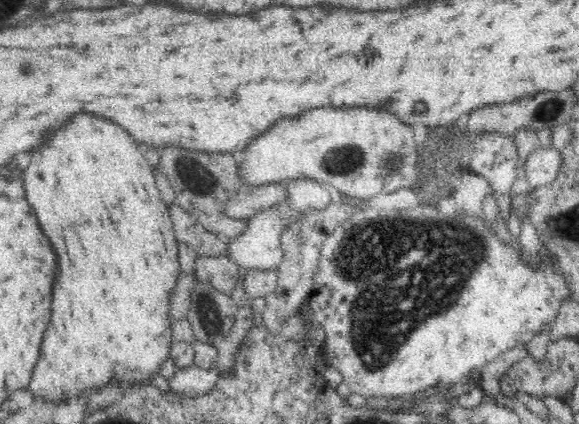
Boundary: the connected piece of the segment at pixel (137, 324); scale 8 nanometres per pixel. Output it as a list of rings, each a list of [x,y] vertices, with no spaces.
[[[77,114],[77,116],[73,116],[73,120],[69,120],[69,124],[65,124],[63,128],[55,130],[49,136],[45,146],[33,150],[31,164],[23,172],[27,202],[35,210],[35,214],[39,218],[39,224],[41,224],[41,230],[45,232],[45,236],[53,244],[53,248],[57,250],[55,252],[57,254],[57,280],[61,280],[61,282],[57,282],[53,286],[51,322],[49,322],[49,330],[45,332],[45,338],[43,338],[43,344],[41,344],[41,356],[39,356],[39,362],[37,362],[37,366],[41,366],[41,368],[39,370],[35,368],[33,378],[29,382],[29,388],[35,392],[35,398],[39,398],[39,400],[47,398],[47,400],[43,401],[57,402],[59,398],[61,398],[59,401],[75,399],[83,390],[99,388],[99,386],[103,386],[103,384],[107,384],[111,380],[120,380],[120,384],[125,390],[129,386],[139,386],[141,383],[149,381],[149,374],[159,373],[159,365],[166,360],[167,356],[170,356],[172,330],[170,329],[169,299],[182,272],[178,260],[179,247],[177,246],[173,221],[171,221],[170,208],[159,197],[159,190],[153,182],[153,172],[151,172],[151,176],[149,176],[149,172],[151,170],[145,164],[145,158],[143,158],[143,154],[139,150],[139,144],[133,140],[133,136],[129,136],[117,124],[113,124],[113,122],[105,120],[105,118],[93,116],[93,114]]]

